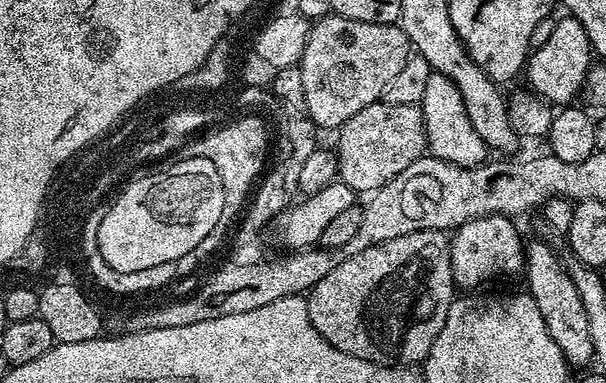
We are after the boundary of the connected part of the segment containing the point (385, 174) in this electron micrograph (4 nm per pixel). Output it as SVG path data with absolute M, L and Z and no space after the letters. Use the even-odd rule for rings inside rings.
M377 102L358 110L338 129L334 155L338 178L357 194L377 192L390 178L402 174L410 162L425 155L424 116L415 104L394 106Z

